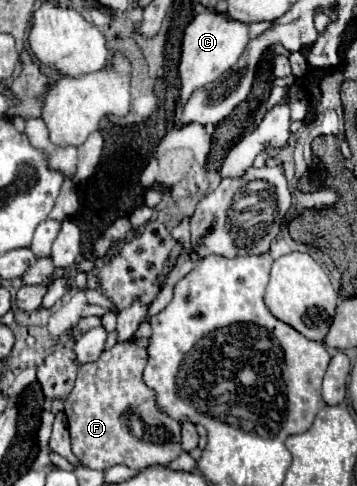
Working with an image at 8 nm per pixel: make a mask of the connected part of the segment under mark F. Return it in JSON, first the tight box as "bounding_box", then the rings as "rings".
{"bounding_box":[64,340,180,470],"rings":[[[130,340],[118,342],[114,348],[102,352],[96,362],[80,366],[74,390],[64,400],[64,414],[68,418],[72,452],[84,466],[94,470],[106,470],[116,464],[124,464],[132,470],[142,470],[154,464],[170,464],[176,456],[180,456],[180,422],[172,420],[164,410],[158,408],[156,394],[144,384],[142,372],[146,362],[148,350],[140,348],[136,340]]]}

